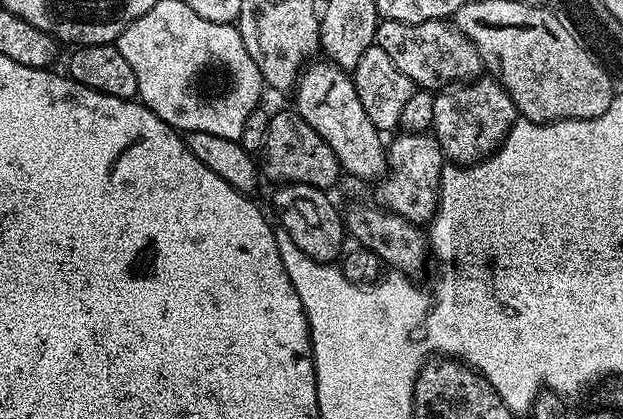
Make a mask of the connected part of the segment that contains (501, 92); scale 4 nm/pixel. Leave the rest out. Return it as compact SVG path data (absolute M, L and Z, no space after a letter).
M485 74L472 82L450 86L436 93L431 132L437 137L446 161L454 164L477 164L492 156L505 143L505 135L518 119L515 102L511 102L504 86Z

